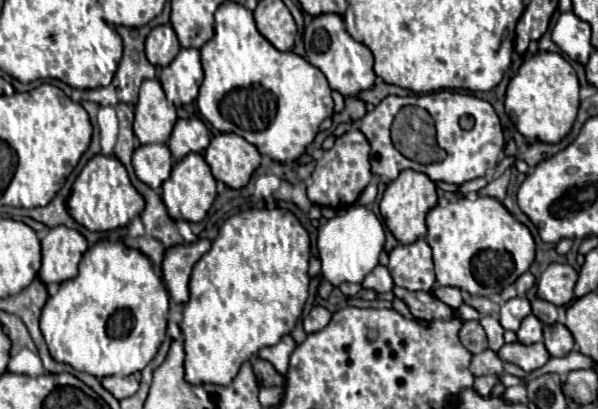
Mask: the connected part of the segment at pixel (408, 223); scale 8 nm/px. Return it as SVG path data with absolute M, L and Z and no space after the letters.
M407 169L407 171L401 171L401 175L387 185L383 199L379 203L379 211L381 211L381 217L387 225L387 229L395 235L395 239L403 245L409 245L409 243L415 243L417 239L425 237L425 233L427 233L425 215L435 205L437 205L435 183L427 175Z

